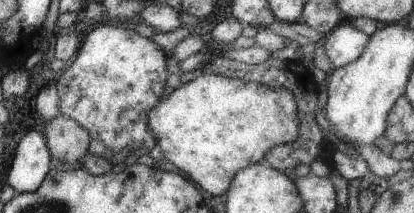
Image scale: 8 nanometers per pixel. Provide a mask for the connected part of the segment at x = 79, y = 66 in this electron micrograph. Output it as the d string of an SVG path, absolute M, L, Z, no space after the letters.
M98 25L83 40L74 63L54 82L61 114L82 125L92 139L103 141L109 154L118 153L124 148L154 148L156 141L148 127L148 111L168 93L166 52L144 35L143 30L135 32L118 25Z

